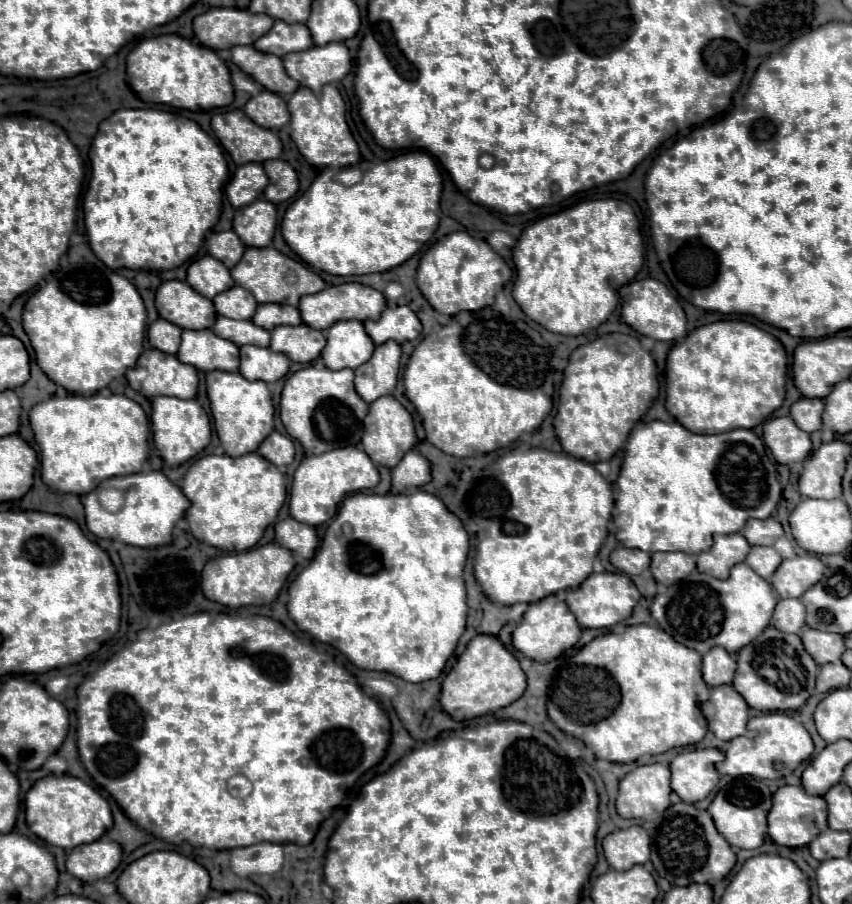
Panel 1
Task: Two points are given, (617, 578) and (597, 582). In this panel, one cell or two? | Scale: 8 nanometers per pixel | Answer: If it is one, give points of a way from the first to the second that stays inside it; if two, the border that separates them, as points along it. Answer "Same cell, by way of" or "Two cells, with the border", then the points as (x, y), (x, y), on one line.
Same cell, by way of (607, 578)

